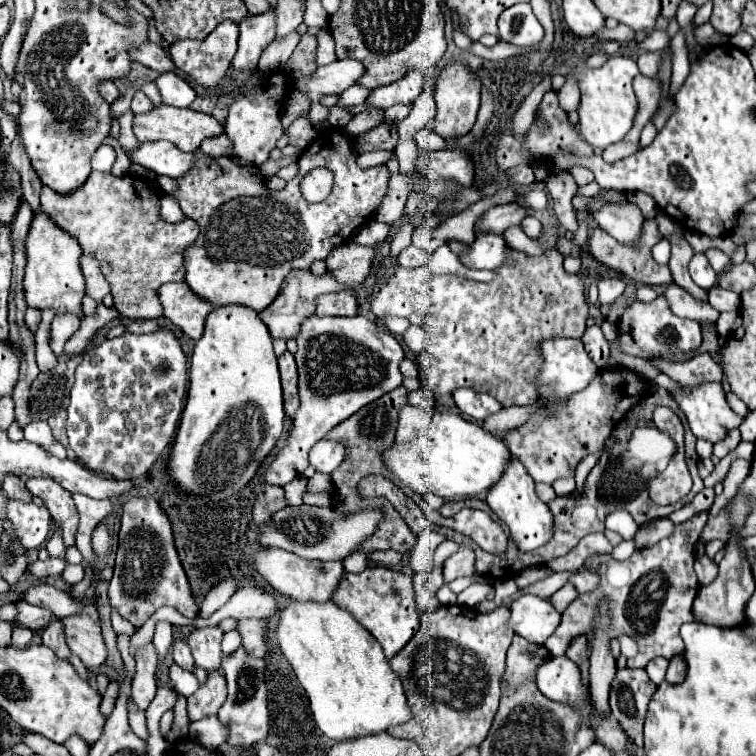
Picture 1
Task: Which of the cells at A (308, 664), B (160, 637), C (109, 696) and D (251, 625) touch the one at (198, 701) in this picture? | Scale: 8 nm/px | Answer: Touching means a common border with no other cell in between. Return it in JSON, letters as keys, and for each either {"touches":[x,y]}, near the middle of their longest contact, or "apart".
{"A":"apart","B":"apart","C":"apart","D":"apart"}

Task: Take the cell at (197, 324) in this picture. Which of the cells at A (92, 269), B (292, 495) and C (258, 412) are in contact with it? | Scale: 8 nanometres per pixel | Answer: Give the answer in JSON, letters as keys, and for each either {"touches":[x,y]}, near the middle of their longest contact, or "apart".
{"A":"apart","B":"apart","C":{"touches":[204,325]}}

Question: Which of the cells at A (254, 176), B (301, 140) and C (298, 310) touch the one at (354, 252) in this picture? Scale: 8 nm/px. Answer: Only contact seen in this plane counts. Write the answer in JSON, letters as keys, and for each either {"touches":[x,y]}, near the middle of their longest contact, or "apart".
{"A":{"touches":[337,246]},"B":"apart","C":{"touches":[336,279]}}

